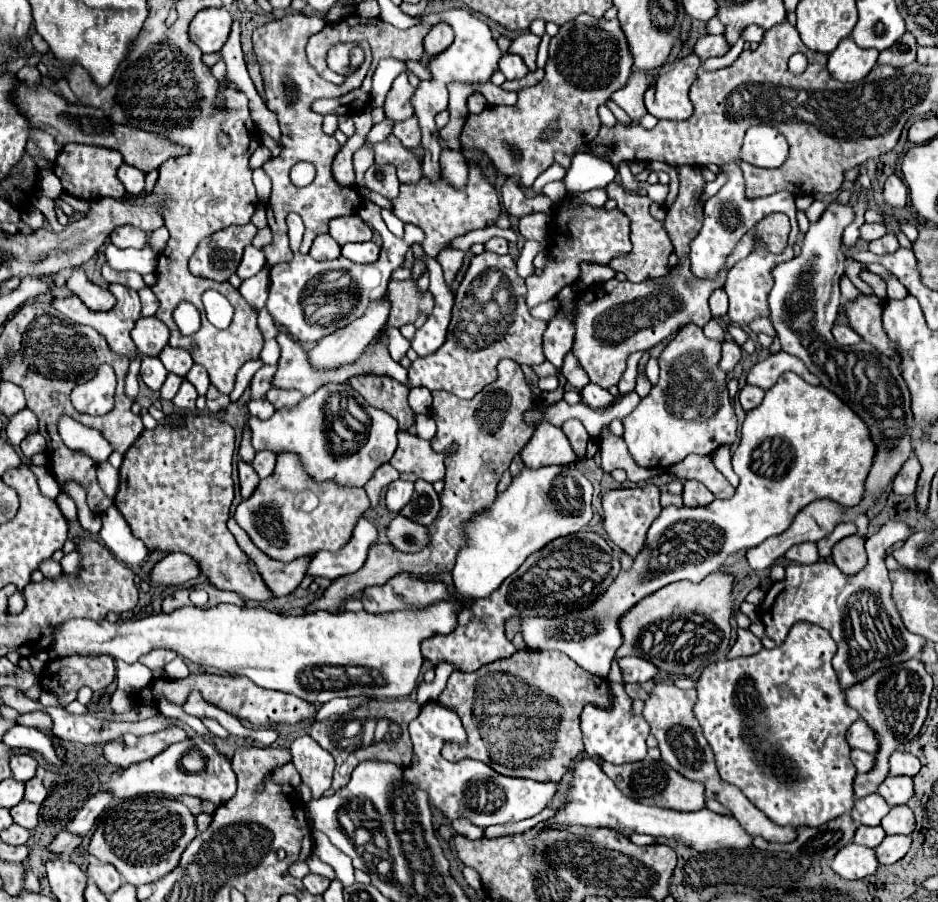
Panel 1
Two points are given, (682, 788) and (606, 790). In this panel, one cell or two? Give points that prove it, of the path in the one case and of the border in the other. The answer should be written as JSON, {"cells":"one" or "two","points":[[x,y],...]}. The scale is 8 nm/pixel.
{"cells":"two","points":[[602,767],[603,772],[611,778],[615,786],[627,798],[635,799],[638,803],[676,810],[677,812],[696,812],[706,807]]}

